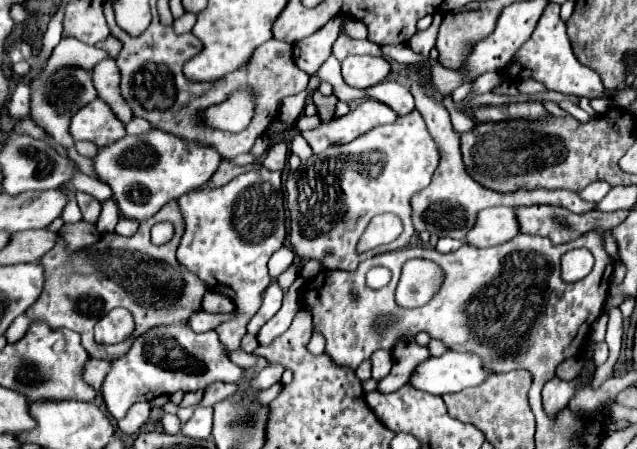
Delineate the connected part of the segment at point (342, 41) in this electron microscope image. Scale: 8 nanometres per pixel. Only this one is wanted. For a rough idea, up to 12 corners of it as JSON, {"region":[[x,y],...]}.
{"region":[[346,32],[334,42],[334,56],[380,56],[380,46],[370,40],[354,40]]}

